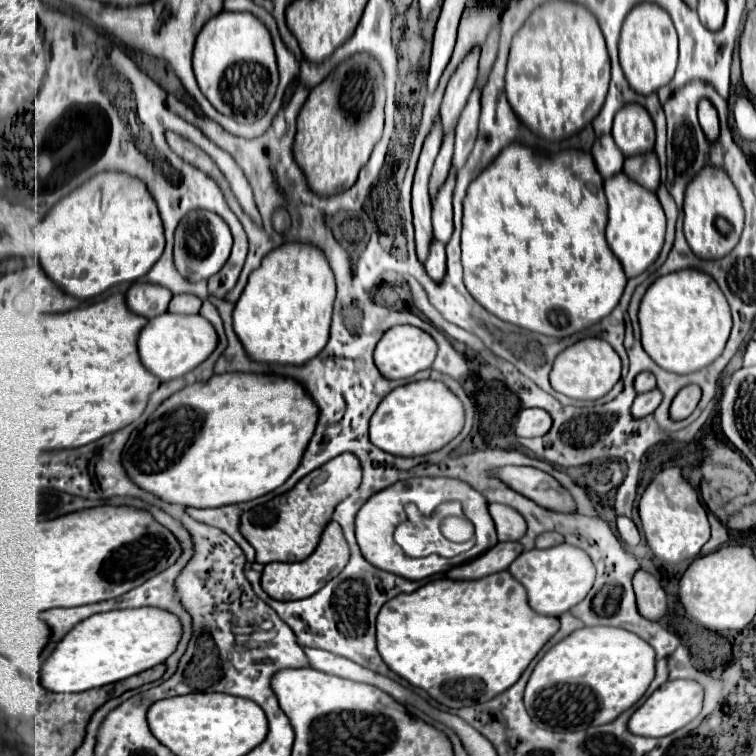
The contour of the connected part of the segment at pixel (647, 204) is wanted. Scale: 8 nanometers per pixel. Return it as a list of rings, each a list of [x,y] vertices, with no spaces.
[[[624,173],[606,179],[604,189],[608,203],[608,223],[605,230],[607,243],[612,247],[612,253],[620,259],[626,277],[636,277],[656,261],[664,245],[666,217],[662,205],[654,191],[636,185],[636,181],[628,179]]]

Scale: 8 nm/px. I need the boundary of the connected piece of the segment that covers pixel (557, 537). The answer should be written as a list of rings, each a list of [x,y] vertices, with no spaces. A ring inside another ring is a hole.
[[[550,531],[550,533],[544,533],[536,539],[536,547],[538,549],[546,549],[546,547],[554,547],[554,545],[560,545],[564,541],[564,537],[556,531]]]

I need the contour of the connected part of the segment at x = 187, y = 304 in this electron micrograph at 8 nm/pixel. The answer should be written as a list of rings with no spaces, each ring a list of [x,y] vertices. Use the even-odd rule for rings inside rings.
[[[182,293],[182,295],[172,297],[168,311],[172,311],[172,313],[198,313],[200,307],[202,307],[202,299],[198,299],[196,295],[190,295],[190,293]]]

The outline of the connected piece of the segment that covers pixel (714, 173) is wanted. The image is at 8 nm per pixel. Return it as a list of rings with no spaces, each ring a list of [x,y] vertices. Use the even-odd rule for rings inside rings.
[[[706,165],[688,183],[684,197],[684,235],[690,249],[702,259],[720,259],[736,247],[742,227],[744,227],[744,209],[734,183],[726,175],[726,171]],[[716,219],[718,219],[718,231],[716,231]]]

